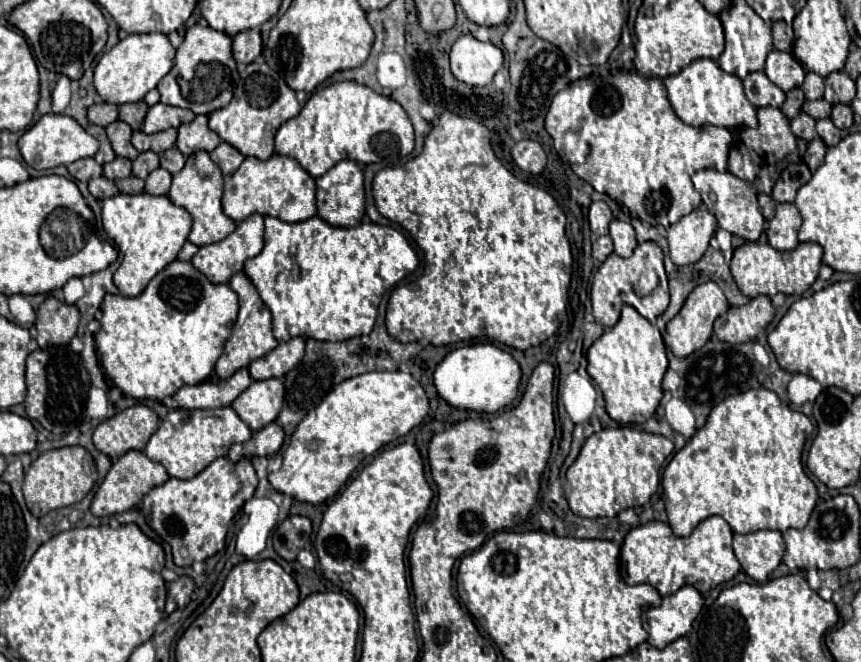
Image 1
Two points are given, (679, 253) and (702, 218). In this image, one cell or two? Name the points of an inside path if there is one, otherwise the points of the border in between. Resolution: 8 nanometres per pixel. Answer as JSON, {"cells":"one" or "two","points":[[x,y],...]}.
{"cells":"one","points":[[691,237]]}

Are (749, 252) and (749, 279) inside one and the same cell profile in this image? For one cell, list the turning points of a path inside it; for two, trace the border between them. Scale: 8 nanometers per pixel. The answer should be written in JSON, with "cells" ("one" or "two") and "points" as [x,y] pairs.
{"cells":"one","points":[[753,269]]}

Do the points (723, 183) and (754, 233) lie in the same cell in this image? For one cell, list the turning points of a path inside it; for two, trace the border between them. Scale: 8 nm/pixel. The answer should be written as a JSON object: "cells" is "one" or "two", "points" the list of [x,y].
{"cells":"one","points":[[728,211],[736,216],[746,235]]}

